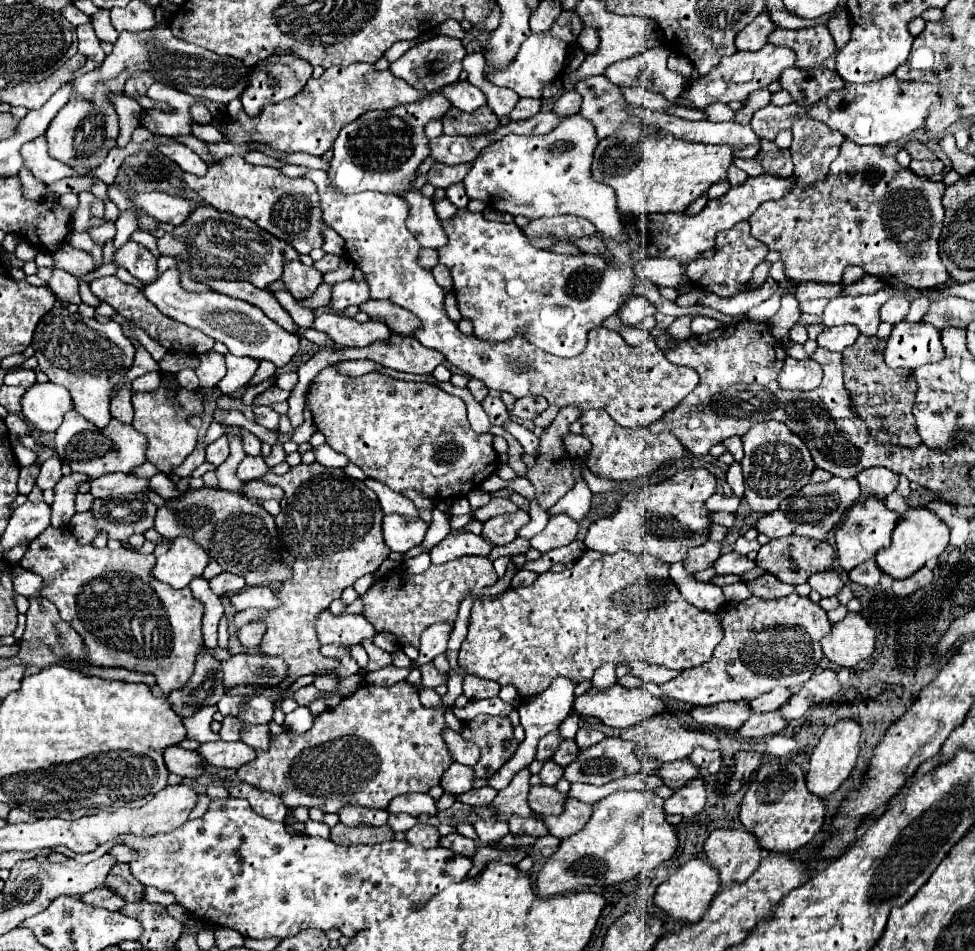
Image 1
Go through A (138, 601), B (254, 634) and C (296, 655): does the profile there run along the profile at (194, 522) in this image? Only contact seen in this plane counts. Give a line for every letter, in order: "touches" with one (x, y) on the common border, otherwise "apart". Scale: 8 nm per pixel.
A: apart
B: apart
C: touches (281, 554)

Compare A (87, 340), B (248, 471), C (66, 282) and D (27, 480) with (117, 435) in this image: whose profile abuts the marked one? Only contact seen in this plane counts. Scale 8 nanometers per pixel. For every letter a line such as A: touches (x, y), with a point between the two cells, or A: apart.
A: touches (89, 421)
B: apart
C: apart
D: apart

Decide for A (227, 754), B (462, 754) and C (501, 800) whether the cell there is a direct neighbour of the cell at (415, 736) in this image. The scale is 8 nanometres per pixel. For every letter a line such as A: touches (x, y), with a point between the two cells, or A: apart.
A: touches (249, 761)
B: touches (445, 744)
C: apart

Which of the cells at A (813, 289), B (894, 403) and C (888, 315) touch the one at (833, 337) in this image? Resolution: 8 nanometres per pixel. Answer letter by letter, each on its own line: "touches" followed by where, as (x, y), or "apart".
A: apart
B: touches (850, 345)
C: apart

